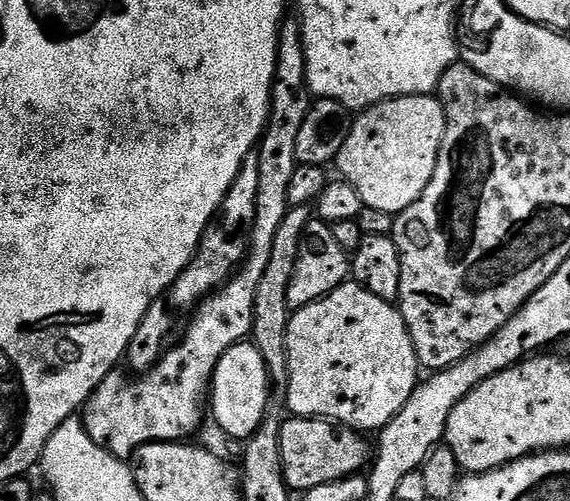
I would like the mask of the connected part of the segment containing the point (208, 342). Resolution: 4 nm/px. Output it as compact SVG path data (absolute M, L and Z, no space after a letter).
M289 18L282 23L279 33L269 122L265 125L265 135L261 137L255 152L259 158L259 198L253 230L248 233L249 250L229 281L216 292L209 293L197 305L196 312L192 313L184 329L185 337L178 344L176 341L153 367L133 375L137 377L124 376L121 370L109 372L85 401L85 432L112 456L129 458L148 444L177 442L192 437L189 435L201 424L201 403L204 400L206 403L217 363L227 349L242 343L250 335L255 314L256 287L270 261L275 234L290 210L287 186L291 186L291 174L295 174L298 166L295 138L299 138L303 118L307 118L311 103L306 74L301 25L296 19Z

